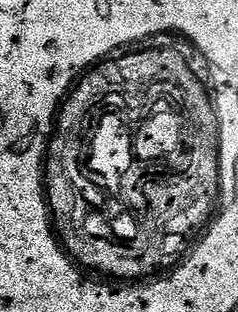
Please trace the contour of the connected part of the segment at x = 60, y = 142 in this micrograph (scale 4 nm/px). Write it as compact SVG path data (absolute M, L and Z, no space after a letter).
M143 50L140 54L131 53L135 52L127 52L122 56L104 60L90 72L82 75L81 81L68 93L62 103L53 127L53 137L50 139L49 149L45 155L45 193L54 225L61 235L62 245L80 267L88 271L96 270L91 272L111 280L147 280L174 267L188 253L189 243L192 241L191 234L198 235L212 221L221 202L219 121L215 115L212 95L207 95L206 88L199 83L198 76L191 71L190 64L177 51Z

